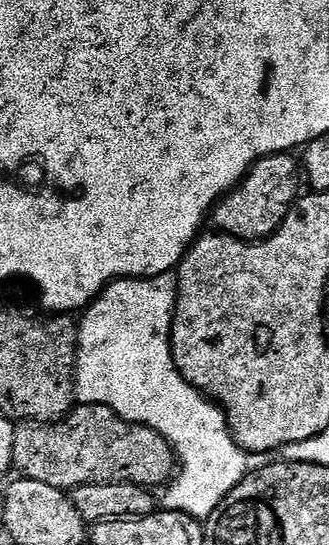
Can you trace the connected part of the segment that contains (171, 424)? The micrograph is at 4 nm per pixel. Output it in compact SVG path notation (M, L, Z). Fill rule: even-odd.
M174 272L162 273L160 277L125 277L116 279L87 306L82 310L81 316L78 318L79 326L79 348L75 355L75 396L84 406L108 405L117 415L121 415L127 421L134 424L143 424L145 427L152 428L153 431L159 432L166 439L175 453L177 462L177 472L171 477L169 484L162 490L161 505L164 510L172 513L188 513L190 517L200 519L210 518L214 514L215 509L229 495L229 491L233 491L233 487L237 487L237 483L241 483L243 478L249 472L249 454L233 439L231 428L227 426L227 416L223 410L215 404L209 397L204 397L198 389L192 387L185 378L179 374L179 368L175 365L175 360L171 354L171 316L175 313L175 298L177 296L177 277Z

